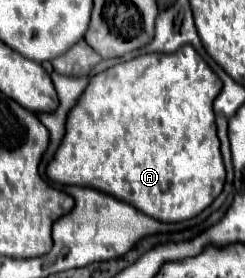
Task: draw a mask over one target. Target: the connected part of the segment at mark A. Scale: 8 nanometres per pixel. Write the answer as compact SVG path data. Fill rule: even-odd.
M191 44L173 54L143 54L93 76L85 96L69 112L65 142L47 166L47 176L57 184L105 190L105 194L113 194L137 210L161 218L161 222L195 218L223 192L225 184L227 172L213 114L213 100L221 88L219 76Z

